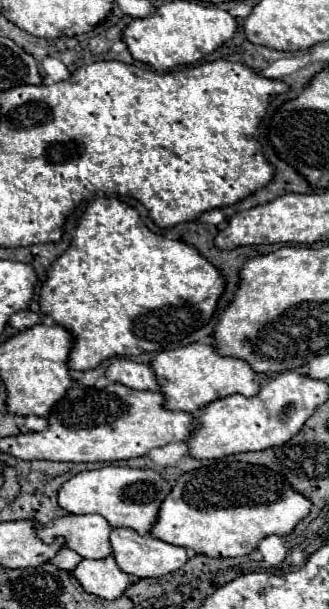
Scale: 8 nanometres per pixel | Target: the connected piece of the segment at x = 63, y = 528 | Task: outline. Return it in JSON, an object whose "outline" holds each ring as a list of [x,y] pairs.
{"outline":[[[85,514],[85,516],[61,516],[51,520],[49,524],[37,524],[35,534],[45,544],[55,542],[55,538],[65,540],[65,548],[75,550],[81,558],[107,558],[111,556],[109,532],[113,528],[109,522],[99,514]]]}

